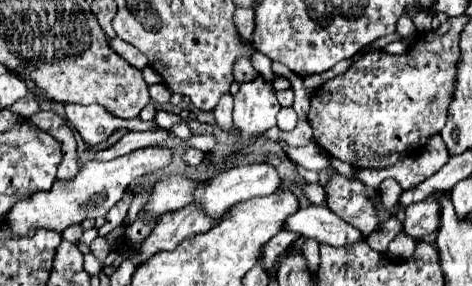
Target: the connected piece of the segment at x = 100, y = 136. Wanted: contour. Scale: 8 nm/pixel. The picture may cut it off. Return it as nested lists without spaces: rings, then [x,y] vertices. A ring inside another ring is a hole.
[[[65,104],[65,116],[73,124],[73,128],[81,134],[87,144],[99,144],[111,136],[117,128],[132,131],[153,131],[159,129],[154,121],[143,122],[139,118],[123,120],[97,104],[81,106],[81,104]]]

